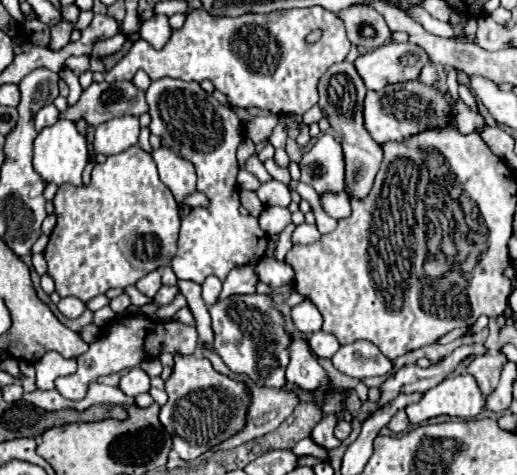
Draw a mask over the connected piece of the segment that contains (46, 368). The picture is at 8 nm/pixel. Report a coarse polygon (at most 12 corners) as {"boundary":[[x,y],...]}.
{"boundary":[[47,352],[37,364],[37,388],[55,390],[55,380],[77,370],[75,358]]}

